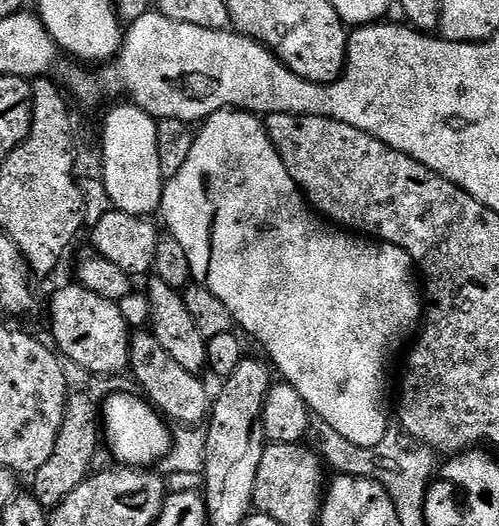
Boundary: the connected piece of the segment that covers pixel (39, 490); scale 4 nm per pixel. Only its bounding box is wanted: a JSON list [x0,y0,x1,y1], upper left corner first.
[33,390,101,509]

